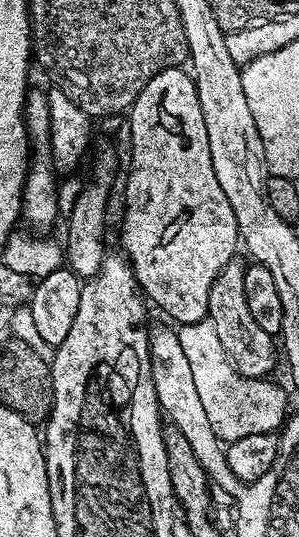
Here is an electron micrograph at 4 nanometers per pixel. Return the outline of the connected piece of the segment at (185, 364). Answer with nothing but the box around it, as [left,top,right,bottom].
[149,323,242,498]

